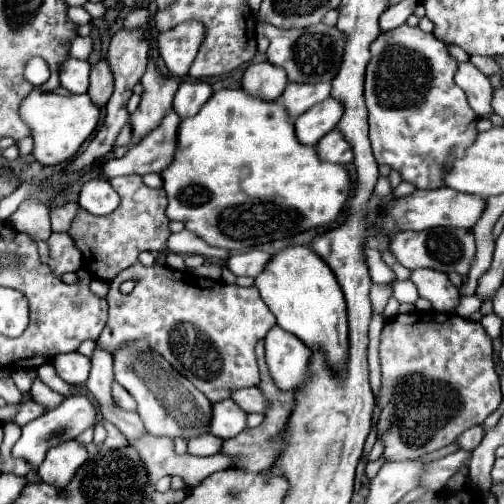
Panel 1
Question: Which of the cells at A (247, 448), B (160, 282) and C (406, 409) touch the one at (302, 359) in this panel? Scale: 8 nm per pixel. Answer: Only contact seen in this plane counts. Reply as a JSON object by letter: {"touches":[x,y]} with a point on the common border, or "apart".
{"A":{"touches":[270,372]},"B":{"touches":[268,330]},"C":"apart"}

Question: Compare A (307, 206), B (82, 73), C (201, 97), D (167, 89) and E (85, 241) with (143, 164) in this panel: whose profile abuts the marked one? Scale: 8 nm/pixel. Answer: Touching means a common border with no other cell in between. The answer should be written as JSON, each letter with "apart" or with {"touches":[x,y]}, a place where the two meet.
{"A":{"touches":[175,147]},"B":"apart","C":{"touches":[177,114]},"D":{"touches":[154,128]},"E":{"touches":[126,174]}}

